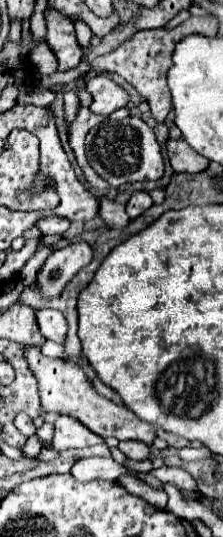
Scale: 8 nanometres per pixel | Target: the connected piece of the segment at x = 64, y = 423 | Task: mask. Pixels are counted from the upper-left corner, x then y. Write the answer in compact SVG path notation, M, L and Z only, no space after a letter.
M59 416L59 420L55 422L55 438L49 448L53 448L55 452L63 452L63 450L85 448L85 446L93 446L101 442L103 442L101 436L93 434L89 428L79 424L75 418Z

